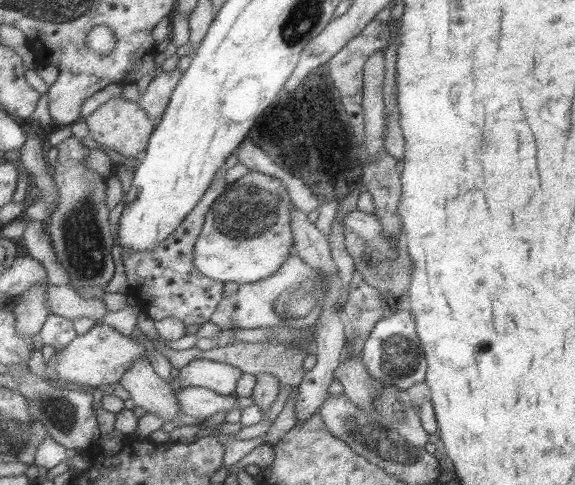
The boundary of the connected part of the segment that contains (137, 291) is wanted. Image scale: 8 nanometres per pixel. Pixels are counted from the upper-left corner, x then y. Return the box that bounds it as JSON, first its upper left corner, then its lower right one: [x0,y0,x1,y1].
[122,169,226,325]

